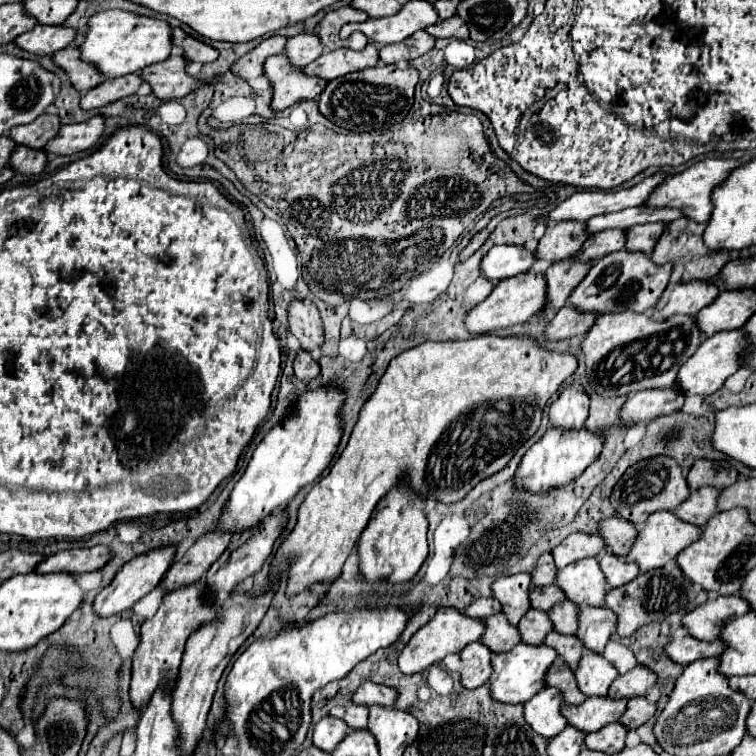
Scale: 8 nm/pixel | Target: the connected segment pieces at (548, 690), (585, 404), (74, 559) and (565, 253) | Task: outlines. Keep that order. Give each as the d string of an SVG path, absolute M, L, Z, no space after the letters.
M545 687L533 699L525 703L525 721L543 737L551 739L567 727L567 719L561 713L563 693L555 687Z
M579 383L567 387L549 407L549 423L553 429L571 431L585 425L589 413L589 397Z
M95 545L91 549L67 549L43 559L35 573L87 573L103 567L109 561L109 549L105 545Z
M561 221L555 225L549 225L545 235L539 239L537 249L535 249L535 259L541 261L563 261L573 257L583 241L589 235L585 233L585 223L577 223L577 221Z

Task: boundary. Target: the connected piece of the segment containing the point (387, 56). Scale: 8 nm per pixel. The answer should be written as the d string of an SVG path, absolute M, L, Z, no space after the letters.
M401 41L401 43L393 43L393 45L383 45L379 51L379 63L387 65L387 63L399 63L411 57L411 43L413 41Z

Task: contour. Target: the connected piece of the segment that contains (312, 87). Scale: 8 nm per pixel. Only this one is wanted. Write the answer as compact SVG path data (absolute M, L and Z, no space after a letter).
M283 53L265 61L265 75L273 83L273 107L279 111L299 101L313 99L315 93L319 95L327 87L327 81L319 77L307 77L307 73L303 73L301 67L291 65Z

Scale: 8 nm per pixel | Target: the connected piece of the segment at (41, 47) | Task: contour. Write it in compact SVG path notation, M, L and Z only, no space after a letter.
M35 25L31 31L21 33L15 43L35 55L49 55L59 49L65 49L77 37L77 29L67 25Z

